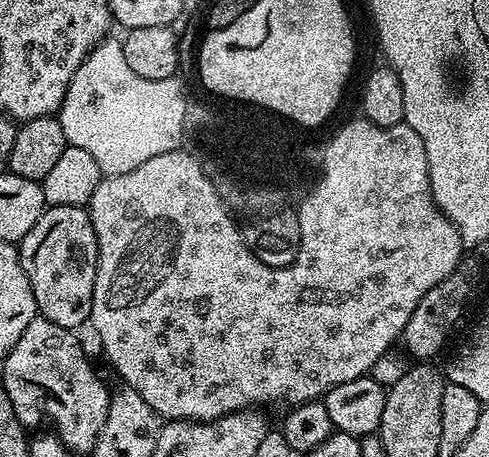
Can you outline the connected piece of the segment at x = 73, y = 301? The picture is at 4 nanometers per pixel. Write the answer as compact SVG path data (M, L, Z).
M53 205L45 208L38 223L34 223L32 230L19 241L18 248L20 262L34 291L37 314L50 319L50 323L58 323L58 327L79 330L79 325L83 321L85 324L92 315L92 296L98 263L98 239L94 235L92 217L87 208L79 205Z

